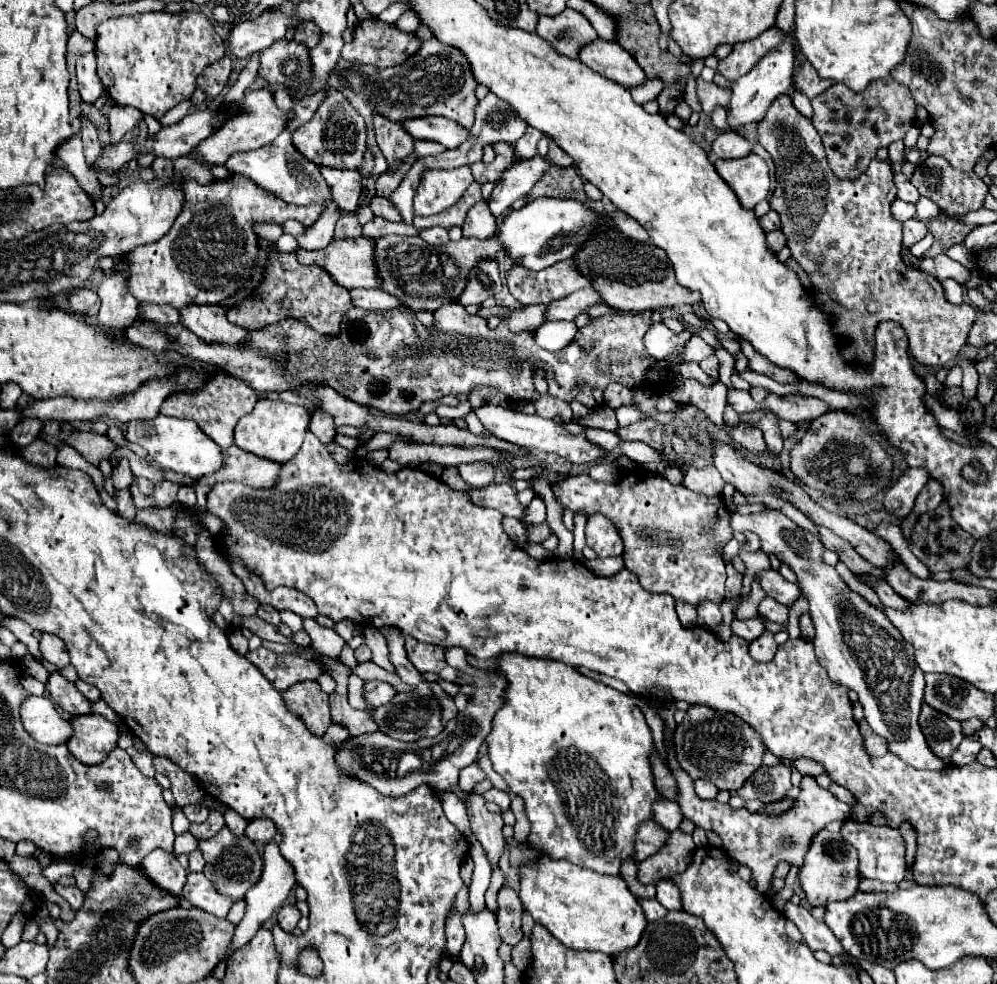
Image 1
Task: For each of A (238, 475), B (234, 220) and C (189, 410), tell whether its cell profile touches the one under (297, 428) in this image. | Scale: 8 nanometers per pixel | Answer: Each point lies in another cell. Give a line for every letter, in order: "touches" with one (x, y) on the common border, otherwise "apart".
A: touches (256, 455)
B: apart
C: touches (242, 417)

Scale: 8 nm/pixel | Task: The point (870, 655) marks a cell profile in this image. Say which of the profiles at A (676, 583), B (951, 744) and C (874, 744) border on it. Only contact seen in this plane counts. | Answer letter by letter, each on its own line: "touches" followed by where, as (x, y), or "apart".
A: touches (731, 526)
B: touches (925, 738)
C: touches (877, 733)

